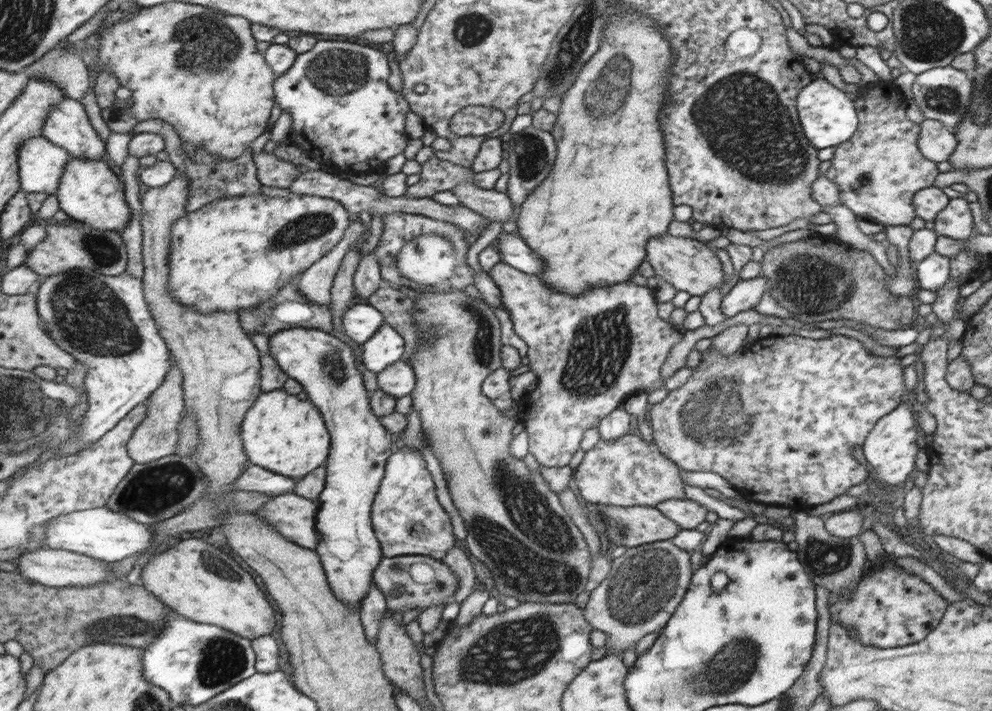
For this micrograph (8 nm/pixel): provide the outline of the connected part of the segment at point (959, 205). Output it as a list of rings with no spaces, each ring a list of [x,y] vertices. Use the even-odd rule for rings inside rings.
[[[963,197],[948,199],[945,208],[940,210],[933,220],[933,230],[937,236],[954,240],[970,238],[972,219],[967,203]]]

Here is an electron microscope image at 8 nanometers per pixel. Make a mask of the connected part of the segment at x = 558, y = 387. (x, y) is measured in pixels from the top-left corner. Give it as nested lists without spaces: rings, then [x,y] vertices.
[[[501,260],[490,268],[488,275],[494,282],[494,285],[499,289],[500,301],[502,302],[502,307],[508,312],[513,332],[527,345],[524,360],[528,362],[530,371],[537,376],[535,389],[519,401],[520,405],[515,414],[524,425],[525,432],[527,432],[528,452],[535,457],[539,465],[543,465],[544,467],[565,466],[569,464],[571,455],[580,448],[579,443],[581,442],[584,430],[597,427],[599,422],[603,420],[603,416],[607,417],[612,410],[615,410],[615,408],[617,408],[627,396],[631,396],[633,392],[641,390],[648,394],[659,388],[659,378],[657,378],[657,376],[659,376],[659,366],[661,366],[663,360],[667,358],[669,350],[681,340],[681,336],[671,328],[670,324],[665,324],[661,318],[657,318],[657,308],[655,308],[656,298],[649,296],[649,290],[643,288],[643,286],[633,286],[630,280],[606,287],[585,289],[583,294],[569,296],[569,294],[559,294],[559,291],[547,286],[537,275],[525,274],[524,271],[517,270],[516,267],[509,266]]]

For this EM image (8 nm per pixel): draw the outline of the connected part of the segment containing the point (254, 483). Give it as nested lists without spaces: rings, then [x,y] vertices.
[[[251,466],[234,482],[234,490],[255,491],[279,496],[280,494],[295,493],[297,483],[298,481],[294,478],[273,474],[259,466]]]

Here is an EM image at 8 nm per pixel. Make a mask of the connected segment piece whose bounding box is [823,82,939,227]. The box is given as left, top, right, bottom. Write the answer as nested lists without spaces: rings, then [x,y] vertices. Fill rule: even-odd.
[[[889,82],[889,100],[885,100],[883,84],[877,84],[867,94],[861,90],[857,114],[861,114],[861,130],[857,138],[849,138],[845,146],[835,147],[830,168],[823,177],[838,187],[839,204],[849,207],[854,216],[860,216],[888,226],[907,226],[913,214],[911,198],[925,187],[933,185],[939,168],[920,153],[917,135],[920,126],[905,118],[895,86]]]

